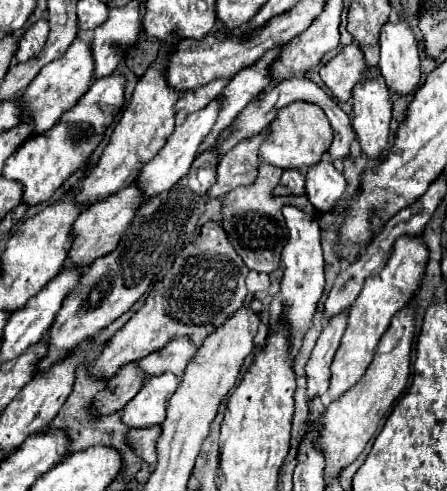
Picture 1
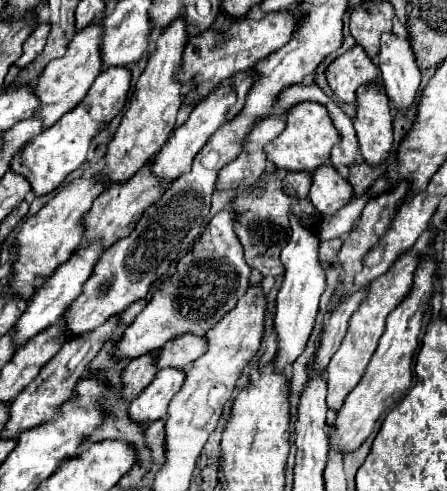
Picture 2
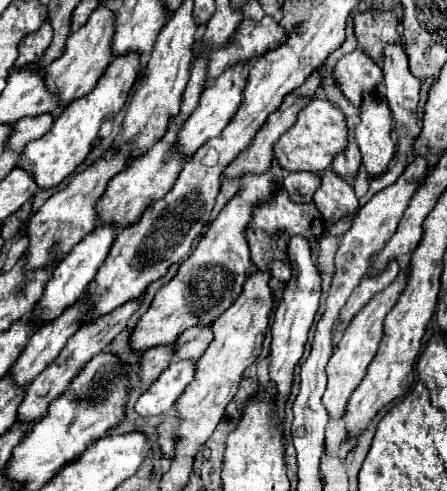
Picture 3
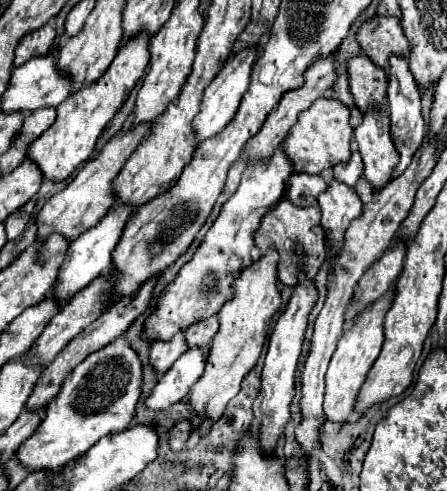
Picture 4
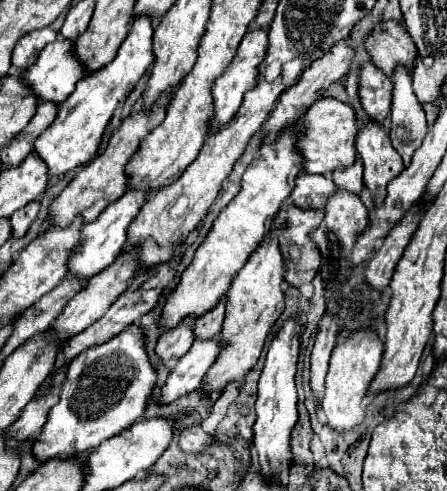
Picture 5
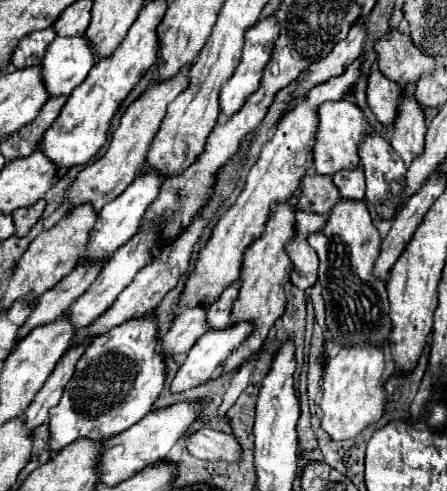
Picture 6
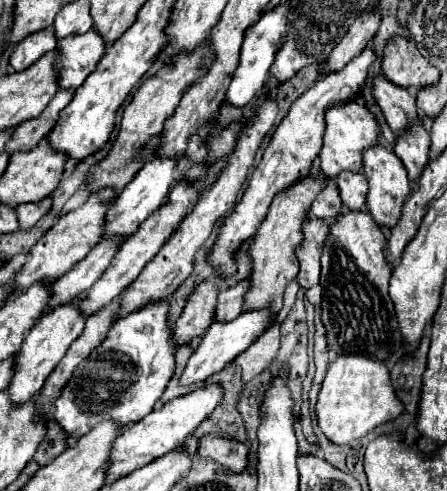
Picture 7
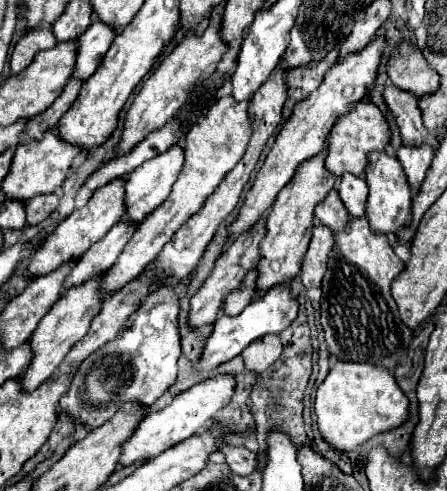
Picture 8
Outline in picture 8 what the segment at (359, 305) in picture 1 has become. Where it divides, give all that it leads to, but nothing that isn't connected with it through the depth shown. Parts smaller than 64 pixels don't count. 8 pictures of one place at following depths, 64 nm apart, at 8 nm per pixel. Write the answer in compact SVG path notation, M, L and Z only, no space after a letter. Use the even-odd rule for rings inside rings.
M336 362L318 386L314 410L322 438L336 450L348 452L376 434L394 430L408 420L408 398L394 376L378 366L360 362Z

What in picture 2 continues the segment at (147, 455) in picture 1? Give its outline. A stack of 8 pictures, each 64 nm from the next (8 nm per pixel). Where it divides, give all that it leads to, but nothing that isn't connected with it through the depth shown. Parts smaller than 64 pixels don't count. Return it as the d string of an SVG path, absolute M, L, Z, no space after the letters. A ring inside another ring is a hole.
M164 418L146 426L148 446L154 456L154 464L164 464Z

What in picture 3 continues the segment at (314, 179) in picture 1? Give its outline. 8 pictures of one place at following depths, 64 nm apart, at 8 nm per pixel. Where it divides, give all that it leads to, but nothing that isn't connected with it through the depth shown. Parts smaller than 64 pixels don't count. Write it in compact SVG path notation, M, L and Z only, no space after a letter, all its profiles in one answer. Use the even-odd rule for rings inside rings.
M330 170L322 174L322 184L314 194L314 202L326 224L336 224L342 218L356 214L360 208L354 188Z

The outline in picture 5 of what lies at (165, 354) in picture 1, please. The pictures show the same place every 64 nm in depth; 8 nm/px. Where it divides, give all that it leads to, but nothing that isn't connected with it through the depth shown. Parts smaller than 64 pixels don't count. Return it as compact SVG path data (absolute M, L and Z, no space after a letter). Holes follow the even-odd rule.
M226 294L220 298L220 302L212 308L212 310L208 310L204 316L200 316L198 320L196 320L196 328L194 328L194 332L196 332L196 338L214 338L214 336L218 336L218 332L220 332L220 328L222 328L222 324L224 324L224 312L226 312Z

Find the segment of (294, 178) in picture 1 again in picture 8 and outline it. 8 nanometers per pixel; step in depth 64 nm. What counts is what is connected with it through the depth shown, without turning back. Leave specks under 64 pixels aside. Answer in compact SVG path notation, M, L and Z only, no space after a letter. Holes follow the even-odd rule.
M332 190L326 200L322 204L316 206L316 220L328 228L332 228L332 232L342 232L342 230L348 230L348 224L350 224L350 214L348 210L344 208L340 196L336 190Z

